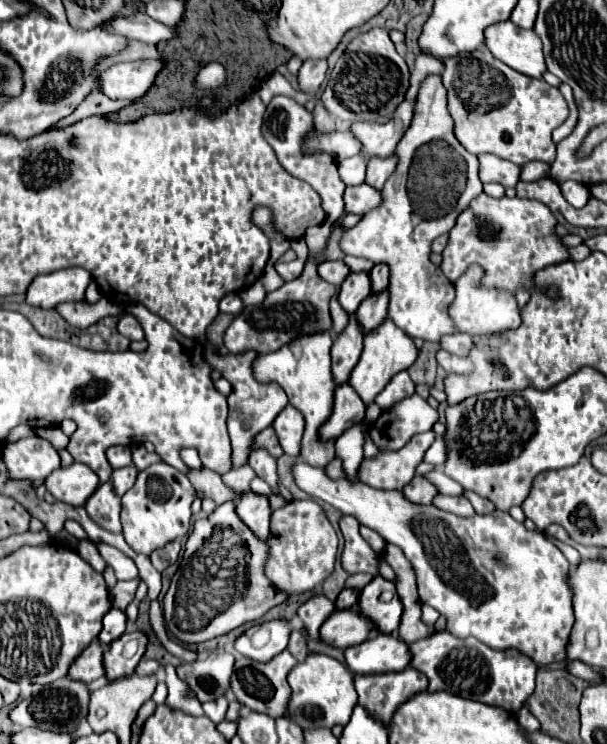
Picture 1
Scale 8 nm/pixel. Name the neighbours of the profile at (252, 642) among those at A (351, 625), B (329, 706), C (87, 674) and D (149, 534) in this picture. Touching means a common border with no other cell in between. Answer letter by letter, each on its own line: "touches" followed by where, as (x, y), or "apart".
A: apart
B: apart
C: apart
D: apart

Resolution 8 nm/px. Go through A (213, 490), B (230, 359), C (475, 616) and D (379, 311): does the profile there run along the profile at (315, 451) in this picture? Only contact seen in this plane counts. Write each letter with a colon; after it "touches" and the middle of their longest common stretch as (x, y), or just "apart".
A: apart
B: touches (270, 382)
C: touches (311, 464)
D: apart

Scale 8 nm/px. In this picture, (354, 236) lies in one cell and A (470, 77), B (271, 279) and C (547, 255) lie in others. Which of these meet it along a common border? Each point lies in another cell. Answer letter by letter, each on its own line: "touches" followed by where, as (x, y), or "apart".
A: touches (453, 121)
B: apart
C: touches (463, 211)

